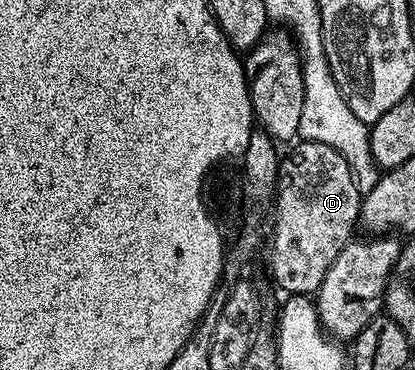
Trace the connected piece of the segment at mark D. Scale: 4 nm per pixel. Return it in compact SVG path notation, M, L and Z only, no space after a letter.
M302 139L293 147L289 158L280 162L277 175L277 196L271 213L273 238L267 241L269 277L285 295L313 295L339 251L354 236L353 228L358 228L363 194L339 151L326 143Z

